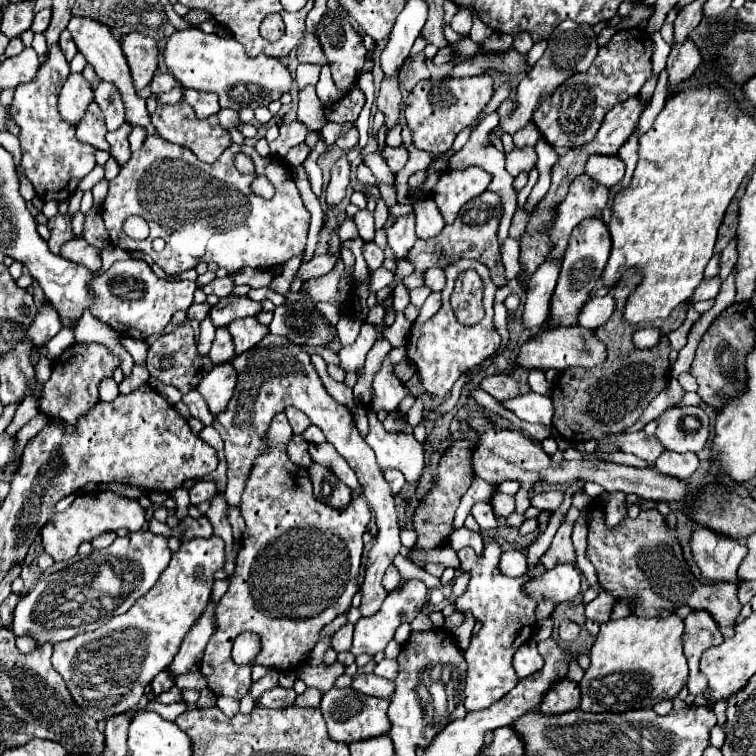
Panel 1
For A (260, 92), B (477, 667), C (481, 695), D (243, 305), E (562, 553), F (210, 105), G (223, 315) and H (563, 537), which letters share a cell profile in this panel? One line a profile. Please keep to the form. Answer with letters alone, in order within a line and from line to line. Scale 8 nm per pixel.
A
B C
D G
E H
F

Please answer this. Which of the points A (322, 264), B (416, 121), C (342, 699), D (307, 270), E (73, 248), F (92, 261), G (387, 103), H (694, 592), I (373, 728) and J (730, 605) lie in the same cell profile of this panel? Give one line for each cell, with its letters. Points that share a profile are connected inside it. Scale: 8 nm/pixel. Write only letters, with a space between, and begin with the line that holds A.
A D
B
C I
E F
G
H J

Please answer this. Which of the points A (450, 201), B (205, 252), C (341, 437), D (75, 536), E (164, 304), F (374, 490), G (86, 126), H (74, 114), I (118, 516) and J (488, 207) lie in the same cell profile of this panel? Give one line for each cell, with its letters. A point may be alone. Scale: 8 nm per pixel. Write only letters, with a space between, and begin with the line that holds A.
A
B
C F
D I
E
G
H
J

